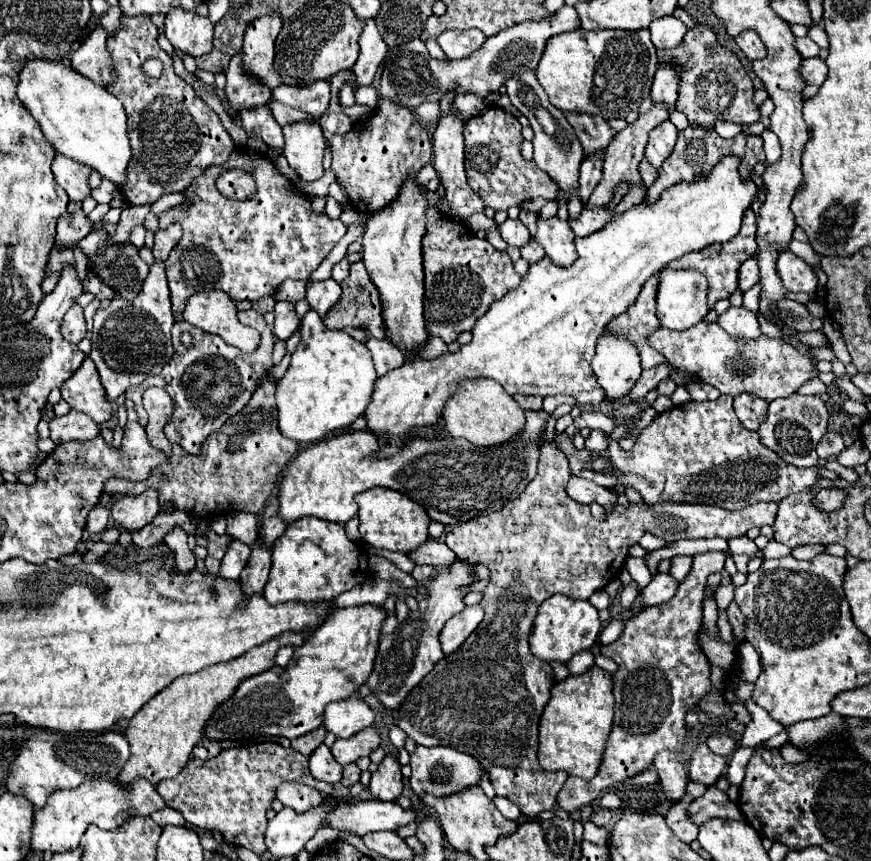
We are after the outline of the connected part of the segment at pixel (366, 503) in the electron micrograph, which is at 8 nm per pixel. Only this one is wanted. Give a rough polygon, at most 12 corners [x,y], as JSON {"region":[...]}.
{"region":[[395,490],[355,496],[361,538],[409,554],[429,538],[425,508]]}

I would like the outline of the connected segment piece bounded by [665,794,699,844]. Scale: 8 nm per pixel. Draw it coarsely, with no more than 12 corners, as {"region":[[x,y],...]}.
{"region":[[685,794],[669,808],[665,822],[677,838],[691,844],[699,826],[687,808],[692,797]]}

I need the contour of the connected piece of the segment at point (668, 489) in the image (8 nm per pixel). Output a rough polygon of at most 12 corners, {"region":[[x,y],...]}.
{"region":[[733,398],[661,412],[633,450],[553,438],[571,474],[647,504],[741,510],[817,480]]}

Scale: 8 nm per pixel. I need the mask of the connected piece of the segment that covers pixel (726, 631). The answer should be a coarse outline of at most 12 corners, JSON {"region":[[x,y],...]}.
{"region":[[719,608],[719,636],[731,640],[731,624]]}

